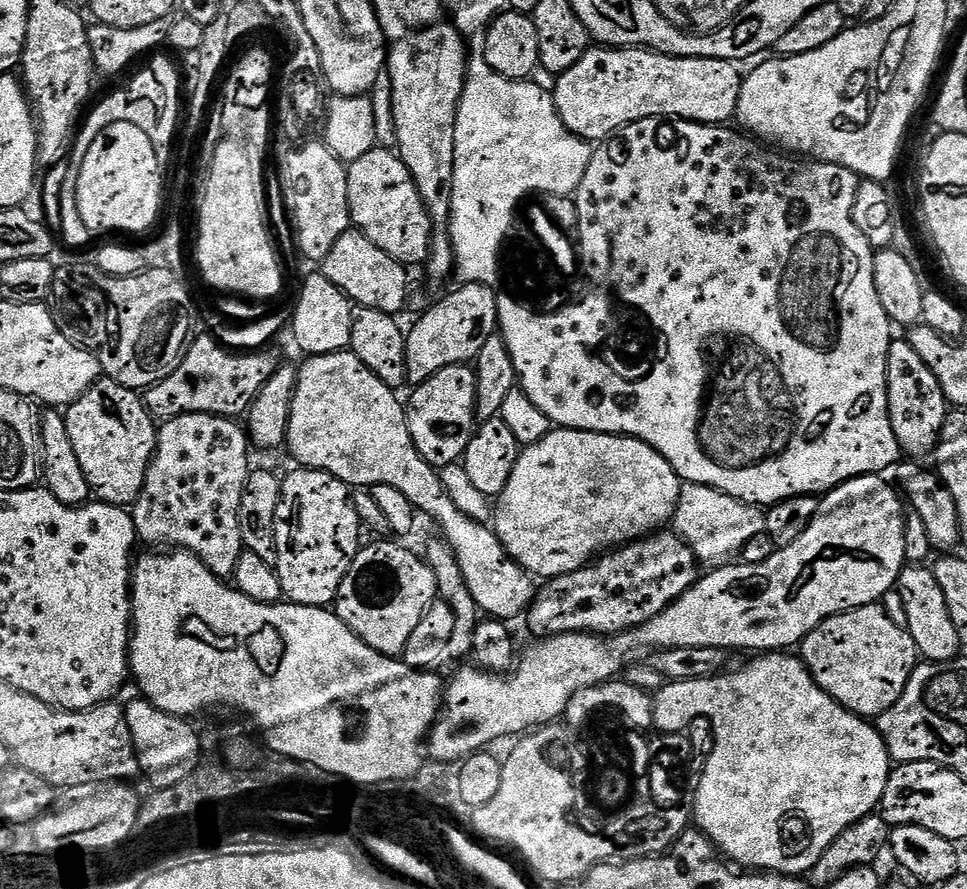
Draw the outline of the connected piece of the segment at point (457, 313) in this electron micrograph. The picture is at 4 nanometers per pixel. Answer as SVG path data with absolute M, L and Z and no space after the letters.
M466 284L457 287L457 292L444 296L433 308L424 312L424 317L404 338L404 375L409 385L426 382L438 370L446 366L468 364L475 361L478 350L497 331L495 287L486 284Z

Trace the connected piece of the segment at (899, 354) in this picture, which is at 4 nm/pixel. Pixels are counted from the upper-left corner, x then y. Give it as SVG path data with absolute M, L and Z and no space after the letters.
M893 339L890 350L888 351L888 361L886 362L886 382L888 383L888 417L890 426L900 443L901 453L910 455L912 458L924 458L927 454L935 453L936 445L940 443L940 431L944 425L944 419L948 417L950 405L942 394L942 386L938 386L938 378L934 378L934 370L918 358L914 346L908 344L907 339Z

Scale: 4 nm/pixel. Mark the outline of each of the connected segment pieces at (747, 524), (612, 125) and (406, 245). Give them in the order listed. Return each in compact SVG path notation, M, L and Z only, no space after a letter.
M685 483L676 503L674 531L701 565L708 564L704 566L709 569L722 568L739 557L740 549L750 542L750 538L763 533L764 512L755 504L735 500L710 486Z
M592 46L570 70L555 77L552 101L564 125L581 140L603 142L642 118L659 116L723 125L736 115L742 72L731 60L666 56L643 46Z
M372 147L362 158L347 165L348 209L352 224L378 250L390 254L399 264L423 265L434 239L434 225L424 209L416 183L395 151Z

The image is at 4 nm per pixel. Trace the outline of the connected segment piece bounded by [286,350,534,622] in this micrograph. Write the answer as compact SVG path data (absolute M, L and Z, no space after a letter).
M351 350L308 356L305 361L304 365L299 365L296 374L286 441L287 451L292 451L293 458L297 460L295 463L301 468L313 468L330 474L356 490L371 490L379 484L402 490L413 509L428 514L439 535L447 541L479 611L505 622L512 622L515 616L523 617L534 599L533 577L508 557L507 550L489 525L487 528L479 519L465 515L451 502L437 469L431 468L420 457L410 438L406 408L402 400L396 397L397 393L383 384Z

